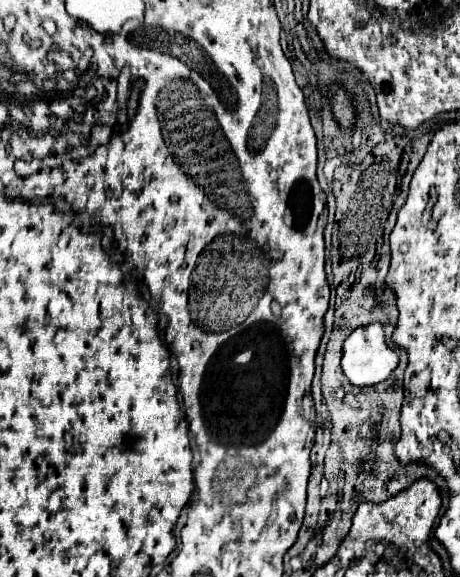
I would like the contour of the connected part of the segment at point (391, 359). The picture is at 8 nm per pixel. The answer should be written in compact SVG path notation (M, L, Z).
M380 322L356 328L344 342L344 352L342 352L342 370L346 378L356 384L356 386L374 386L378 382L384 382L392 370L398 366L400 354L392 350L384 338L384 328Z

